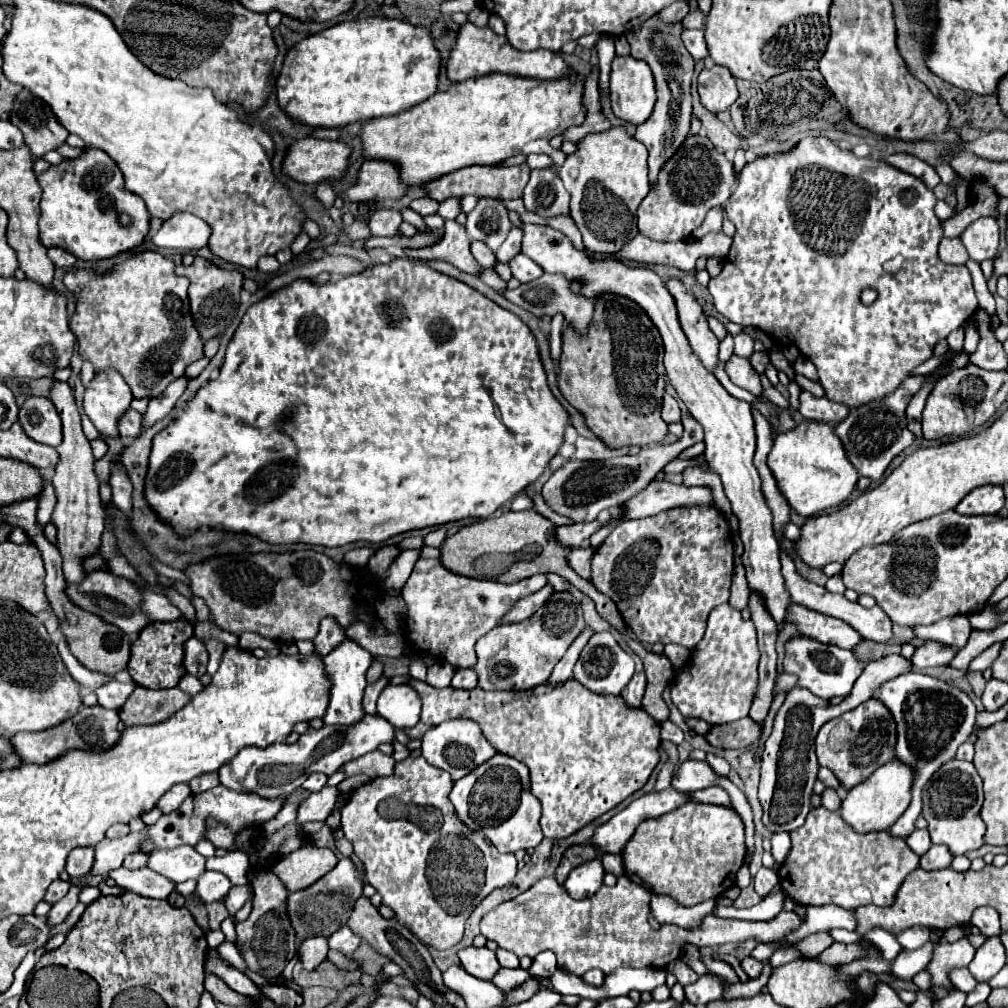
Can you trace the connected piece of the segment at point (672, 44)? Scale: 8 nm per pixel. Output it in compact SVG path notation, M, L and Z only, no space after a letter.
M657 15L649 17L649 21L643 21L641 25L637 25L637 29L631 29L629 33L625 33L629 47L631 47L631 57L645 61L655 77L655 89L657 89L657 103L655 109L651 113L651 117L641 123L635 133L633 139L641 141L647 151L649 151L649 181L655 187L657 185L657 175L663 169L663 165L669 161L669 157L673 157L673 153L677 153L677 149L683 145L683 141L689 135L689 121L691 121L691 75L693 75L693 57L689 55L689 51L685 49L683 41L681 41L681 33L683 33L683 25L681 23L663 23Z

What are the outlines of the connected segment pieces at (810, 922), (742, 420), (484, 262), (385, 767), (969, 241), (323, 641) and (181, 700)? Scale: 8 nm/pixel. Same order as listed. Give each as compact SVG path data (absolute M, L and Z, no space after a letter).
M825 905L825 907L807 907L807 921L789 933L789 937L783 937L781 941L775 941L777 945L797 945L803 941L807 935L817 933L817 931L831 931L835 927L843 927L849 931L857 929L857 917L853 911L845 911L835 905Z
M526 224L523 226L523 255L531 257L545 273L561 273L567 281L581 283L581 295L589 299L597 299L601 293L615 293L621 297L629 297L637 301L659 329L663 347L665 347L665 369L669 375L669 383L687 405L689 413L705 427L705 459L707 465L719 473L723 481L723 489L727 499L731 501L733 515L739 519L739 535L743 541L743 567L747 571L749 589L761 595L765 609L777 623L777 631L783 629L785 613L791 605L789 591L785 589L785 581L781 575L779 563L779 543L773 533L773 517L771 509L761 493L761 479L753 465L755 453L755 423L749 409L749 403L731 397L723 385L715 379L711 371L707 371L697 355L693 353L677 317L675 301L667 291L665 283L651 269L633 269L625 267L619 259L593 259L587 251L579 251L573 243L557 229L545 225Z
M473 241L473 243L471 243L471 253L473 253L473 257L479 261L479 265L485 267L485 269L493 269L495 263L497 263L495 253L493 253L485 243L481 243L481 241Z
M381 751L367 753L367 755L357 757L357 759L353 759L341 767L341 771L345 771L347 775L365 773L369 779L391 775L393 769L395 769L395 759L391 755L383 755Z
M981 217L961 233L961 241L969 257L977 263L993 259L999 247L999 225L993 217Z
M327 617L321 621L321 629L317 633L317 637L313 639L315 645L315 653L325 657L329 651L333 651L337 645L341 645L345 639L345 631L337 627L337 621Z
M135 687L125 705L119 709L121 721L129 725L157 725L183 709L189 703L189 693L183 693L179 687L149 691L145 687Z

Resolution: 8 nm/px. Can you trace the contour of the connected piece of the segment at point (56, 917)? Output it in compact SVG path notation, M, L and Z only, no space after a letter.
M71 887L69 889L69 893L61 899L61 901L57 901L53 907L51 907L51 911L47 913L47 917L45 917L45 921L49 921L51 925L59 925L59 923L63 923L65 921L65 917L75 909L75 905L79 903L77 901L77 895L79 895L79 891L81 891L83 887Z

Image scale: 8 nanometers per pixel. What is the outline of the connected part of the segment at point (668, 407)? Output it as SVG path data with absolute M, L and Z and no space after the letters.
M665 393L663 397L663 409L661 409L661 417L665 423L673 423L673 421L679 421L681 419L681 409L677 405L677 399L669 393Z

